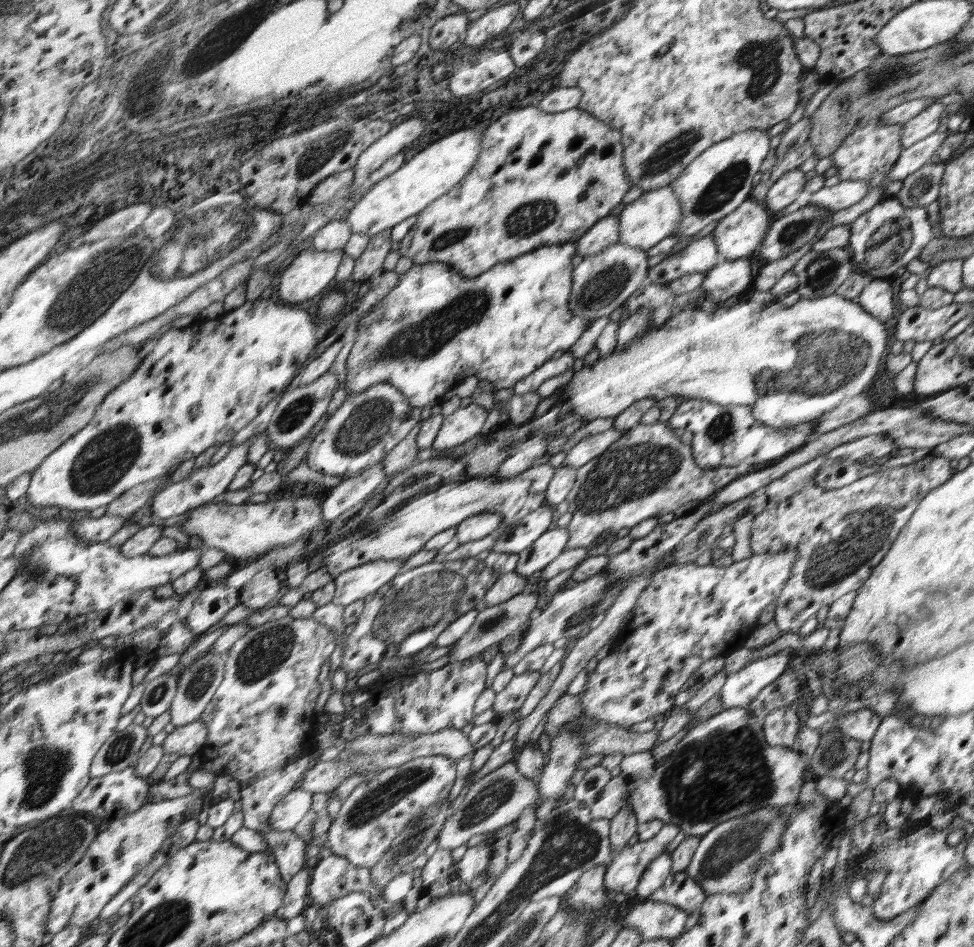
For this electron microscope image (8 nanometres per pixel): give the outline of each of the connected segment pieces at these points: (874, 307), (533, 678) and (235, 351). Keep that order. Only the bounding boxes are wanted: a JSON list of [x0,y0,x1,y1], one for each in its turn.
[[855,279,898,322],[491,670,540,723],[26,297,318,511]]

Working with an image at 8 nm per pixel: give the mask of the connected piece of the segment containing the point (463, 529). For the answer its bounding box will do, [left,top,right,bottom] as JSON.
[444,512,501,554]

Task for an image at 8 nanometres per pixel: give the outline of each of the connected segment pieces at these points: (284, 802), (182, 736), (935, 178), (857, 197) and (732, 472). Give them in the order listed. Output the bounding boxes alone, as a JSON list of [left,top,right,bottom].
[[270,789,312,833],[163,720,208,756],[894,162,944,208],[807,179,870,212],[564,422,740,550]]

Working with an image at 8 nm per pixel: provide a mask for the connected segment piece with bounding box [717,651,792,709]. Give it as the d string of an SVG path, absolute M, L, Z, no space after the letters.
M781 651L766 658L753 660L728 675L722 688L717 692L722 700L722 708L748 707L750 701L758 696L758 692L764 690L788 670L786 666L791 659L791 652Z

